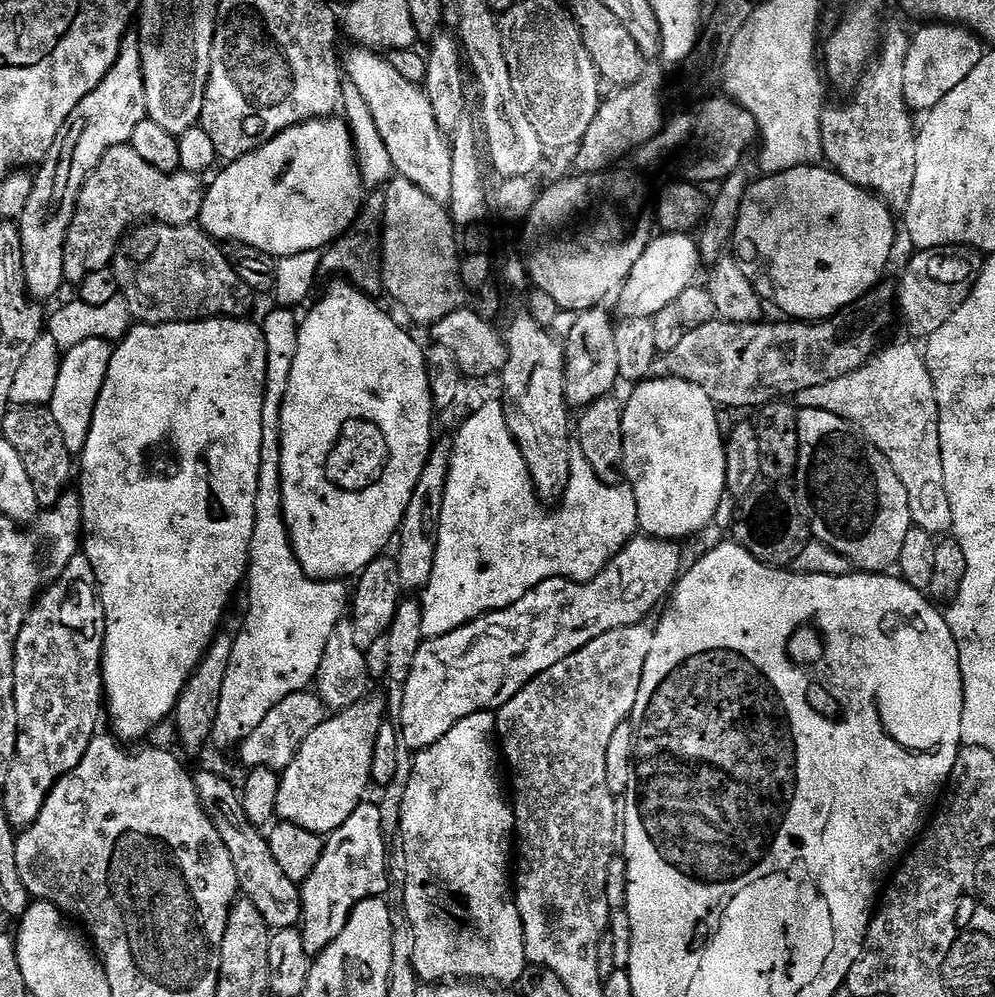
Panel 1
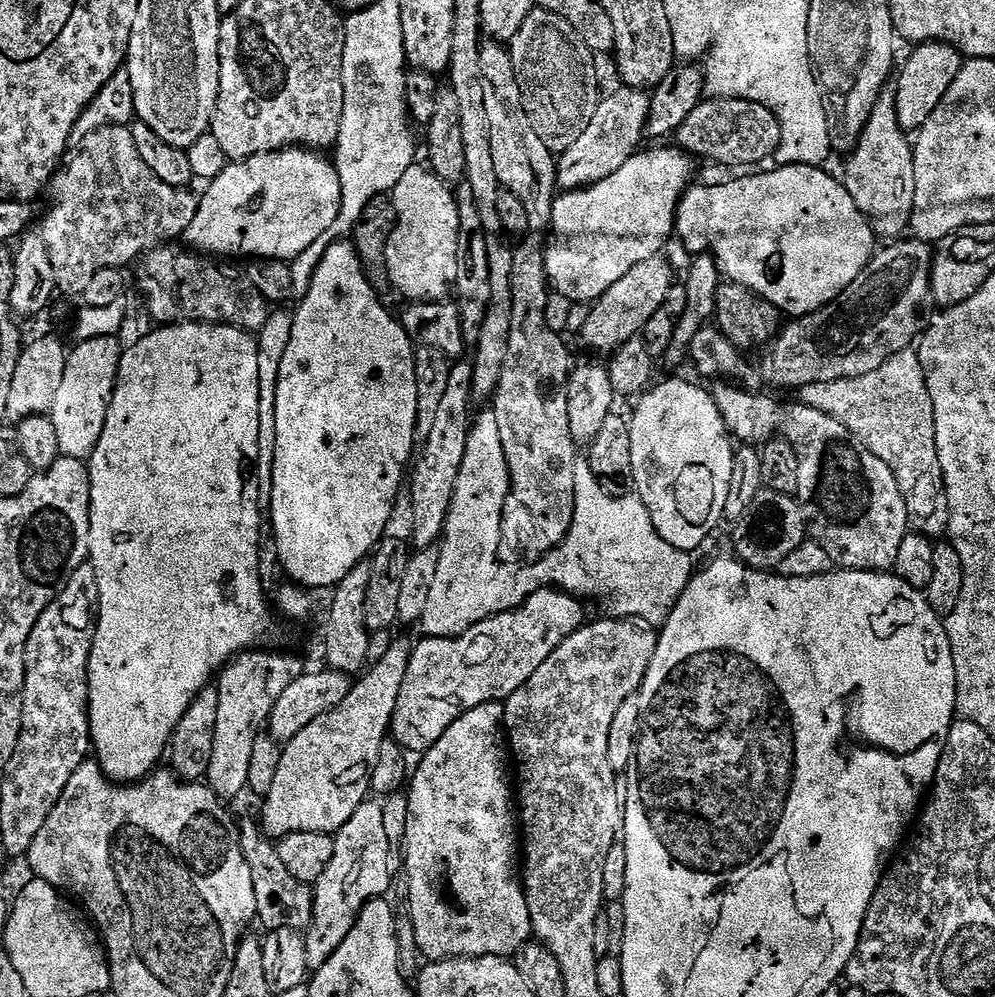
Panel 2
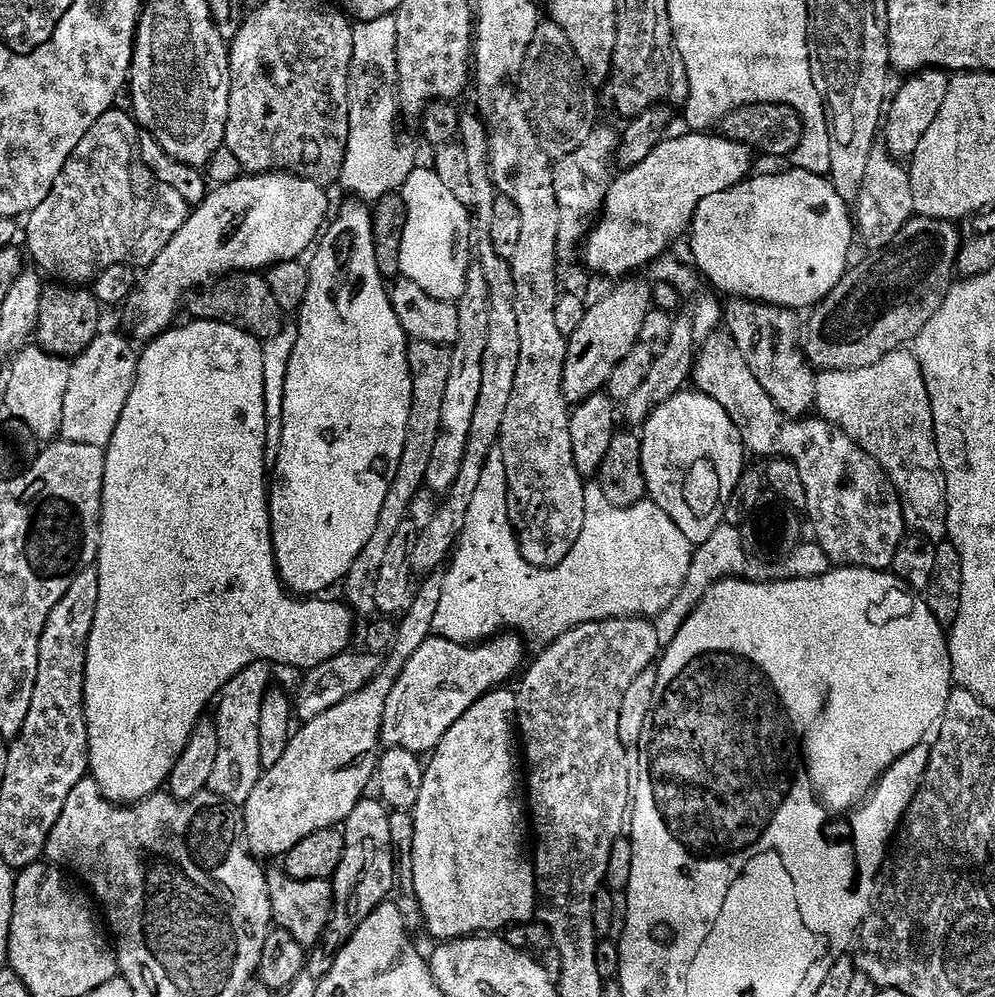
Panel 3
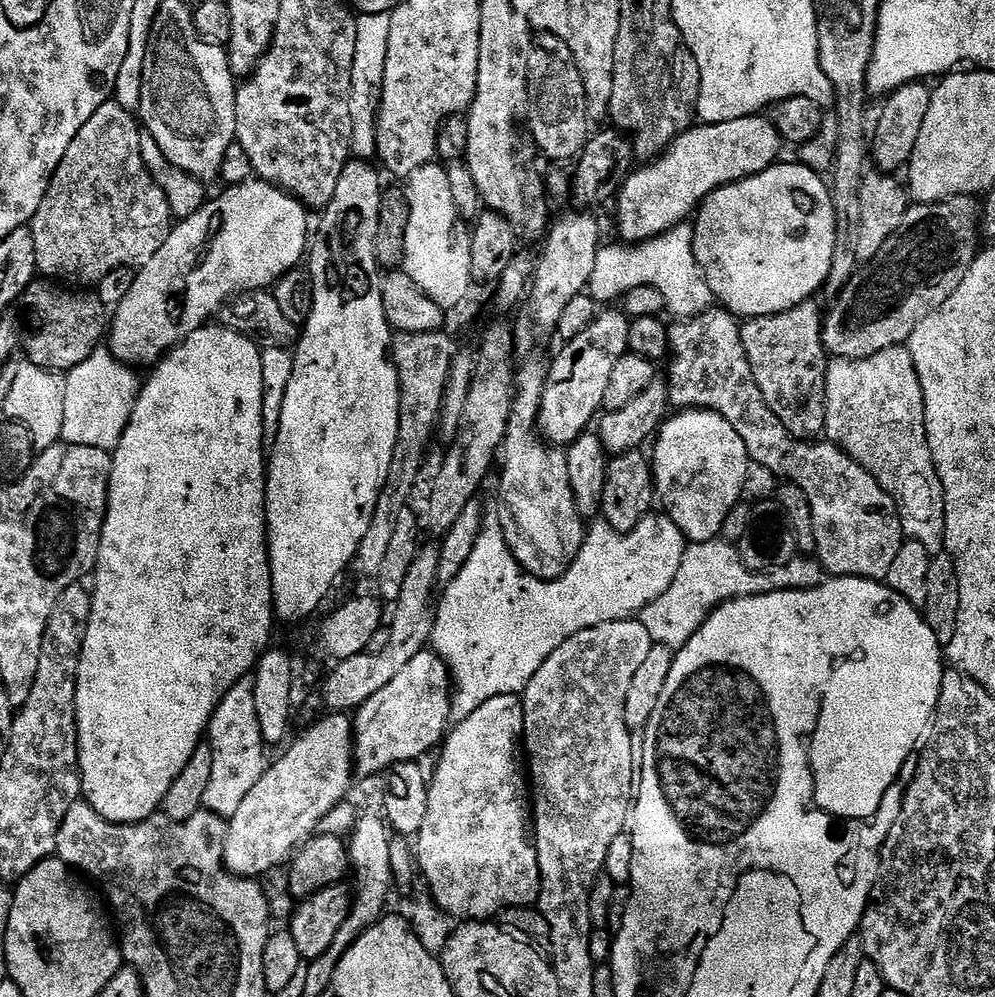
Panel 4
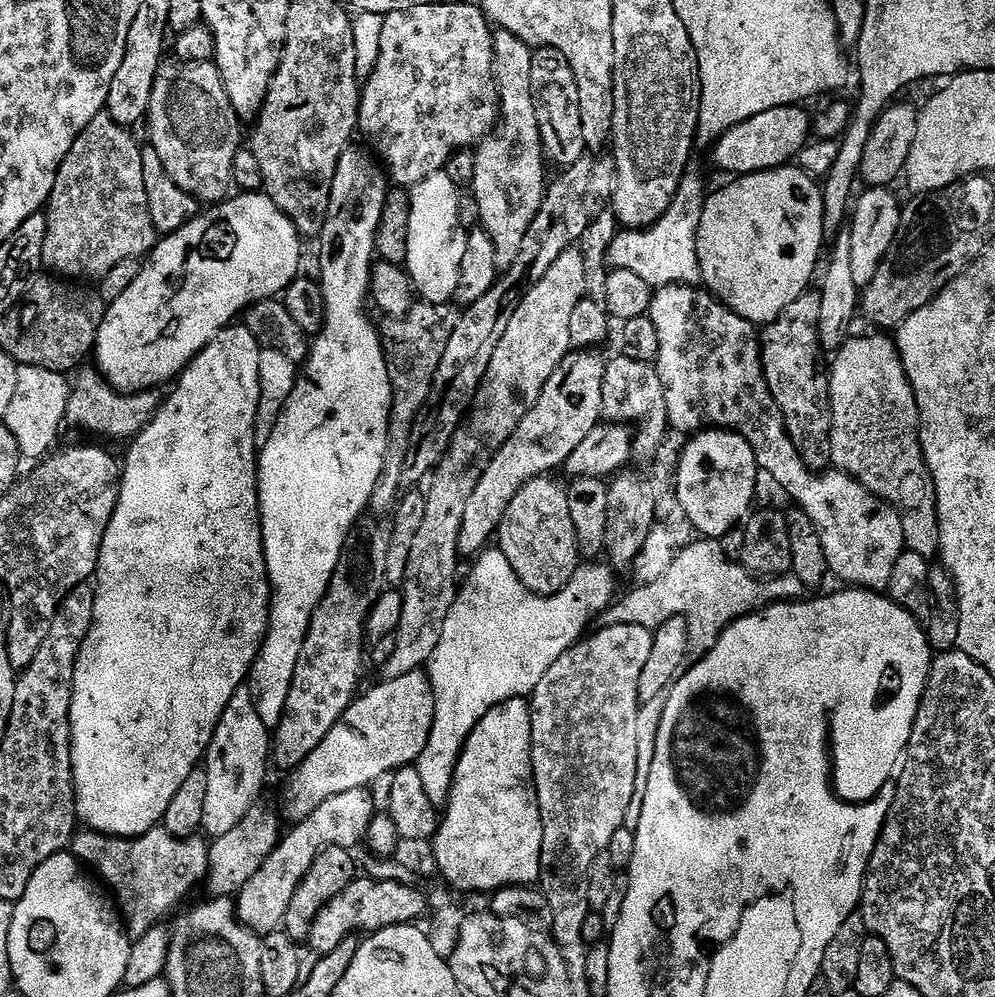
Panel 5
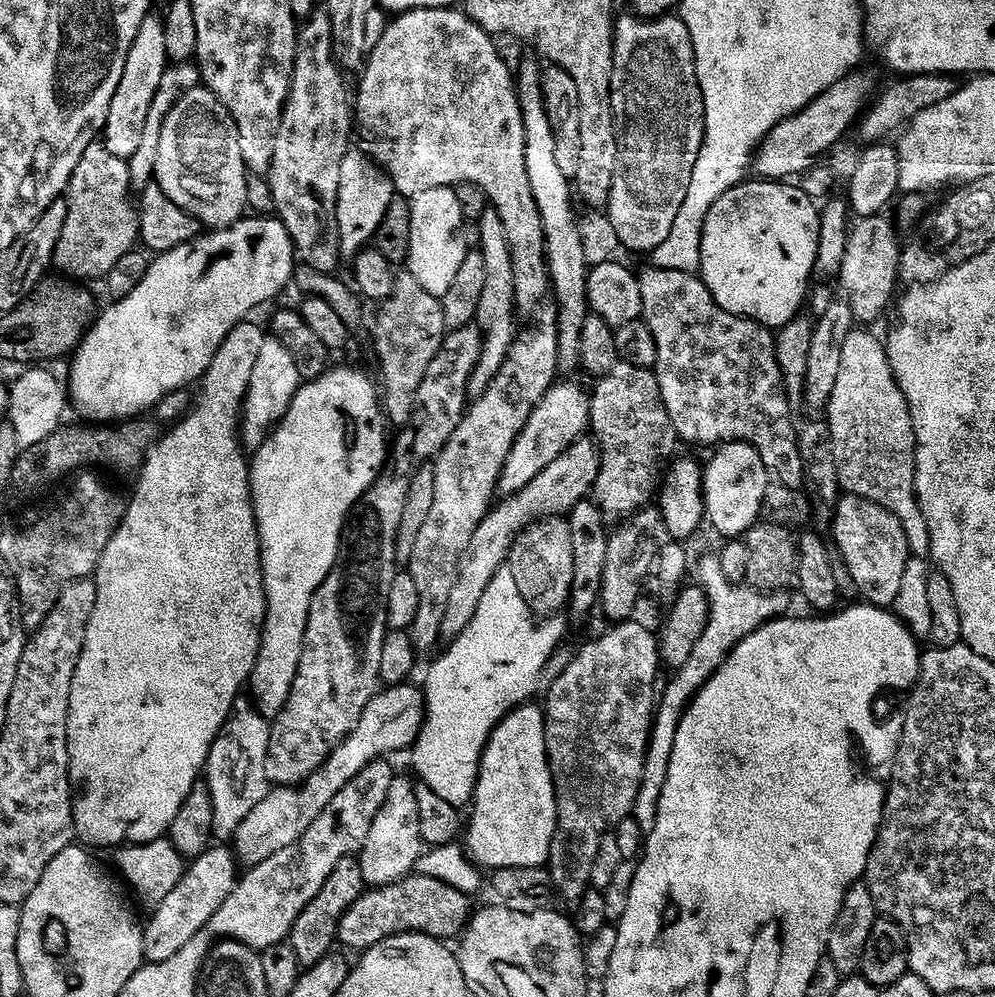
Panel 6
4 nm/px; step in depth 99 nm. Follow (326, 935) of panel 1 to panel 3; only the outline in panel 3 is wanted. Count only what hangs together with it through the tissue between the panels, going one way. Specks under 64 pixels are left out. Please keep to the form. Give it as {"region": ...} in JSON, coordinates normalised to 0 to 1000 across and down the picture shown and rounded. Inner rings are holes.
{"region":[[[363,801],[362,806],[356,808],[356,812],[344,827],[346,856],[342,868],[338,871],[338,877],[332,884],[334,917],[322,943],[308,959],[308,974],[318,984],[322,984],[332,973],[343,951],[358,936],[362,926],[381,907],[387,906],[393,900],[390,898],[393,897],[394,886],[398,883],[398,871],[394,868],[393,855],[396,831],[391,811],[381,801],[370,801]]]}

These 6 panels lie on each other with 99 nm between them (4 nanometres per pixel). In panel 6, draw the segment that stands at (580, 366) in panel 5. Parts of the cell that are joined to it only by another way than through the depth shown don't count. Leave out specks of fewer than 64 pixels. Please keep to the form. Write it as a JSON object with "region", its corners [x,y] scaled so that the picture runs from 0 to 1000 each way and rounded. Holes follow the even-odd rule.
{"region":[[[556,385],[542,407],[535,412],[525,435],[513,451],[513,459],[509,461],[503,476],[502,492],[514,495],[533,487],[541,475],[545,475],[572,447],[592,432],[594,419],[595,403],[590,392],[587,394],[579,385]]]}

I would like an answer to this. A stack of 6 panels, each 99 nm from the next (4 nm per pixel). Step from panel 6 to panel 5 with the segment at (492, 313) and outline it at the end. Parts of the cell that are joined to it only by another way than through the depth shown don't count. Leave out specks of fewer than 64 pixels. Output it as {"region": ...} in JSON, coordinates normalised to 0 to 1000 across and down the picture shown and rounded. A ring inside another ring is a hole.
{"region":[[[499,31],[494,38],[503,118],[497,132],[477,149],[478,165],[472,193],[482,212],[482,225],[492,235],[504,270],[512,270],[525,253],[525,243],[546,205],[549,192],[549,153],[533,90],[536,49],[517,34]]]}

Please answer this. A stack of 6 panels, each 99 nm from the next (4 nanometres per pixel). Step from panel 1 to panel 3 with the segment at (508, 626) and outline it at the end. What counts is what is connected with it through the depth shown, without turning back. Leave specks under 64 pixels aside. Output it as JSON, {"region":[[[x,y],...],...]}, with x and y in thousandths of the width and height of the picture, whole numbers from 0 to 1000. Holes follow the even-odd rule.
{"region":[[[503,636],[493,644],[477,648],[431,640],[408,664],[404,676],[398,681],[396,692],[392,692],[392,698],[388,700],[385,741],[390,741],[391,747],[404,752],[433,755],[448,732],[452,732],[452,728],[456,728],[456,724],[460,724],[460,720],[464,720],[476,704],[489,698],[499,688],[510,687],[507,685],[519,673],[524,673],[528,665],[526,648],[524,641],[515,636]]]}

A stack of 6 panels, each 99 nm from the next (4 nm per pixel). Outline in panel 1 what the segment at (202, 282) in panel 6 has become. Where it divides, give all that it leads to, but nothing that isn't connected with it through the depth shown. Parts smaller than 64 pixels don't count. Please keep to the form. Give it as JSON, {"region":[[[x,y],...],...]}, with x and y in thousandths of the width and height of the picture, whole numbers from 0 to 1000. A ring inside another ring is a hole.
{"region":[[[342,118],[310,120],[307,124],[296,124],[294,128],[288,128],[286,132],[280,132],[275,139],[264,141],[256,152],[248,152],[245,156],[241,156],[225,166],[225,170],[218,175],[217,182],[208,186],[199,225],[218,243],[236,243],[247,247],[255,247],[259,251],[278,259],[308,253],[322,253],[329,249],[334,242],[339,241],[356,223],[356,219],[362,214],[362,207],[367,196],[368,186],[362,177],[358,148],[354,144],[354,133],[350,131],[349,123]]]}

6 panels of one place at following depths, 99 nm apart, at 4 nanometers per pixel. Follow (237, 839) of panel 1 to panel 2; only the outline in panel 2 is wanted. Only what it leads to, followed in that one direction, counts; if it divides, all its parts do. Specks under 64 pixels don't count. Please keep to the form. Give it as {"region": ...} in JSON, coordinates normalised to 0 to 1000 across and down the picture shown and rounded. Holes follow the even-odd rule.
{"region":[[[241,822],[241,848],[251,869],[251,882],[255,884],[255,905],[257,906],[257,923],[266,927],[266,932],[295,931],[309,933],[314,929],[315,888],[299,885],[287,873],[283,861],[279,861],[277,847],[272,842],[263,841],[263,830],[253,822]]]}

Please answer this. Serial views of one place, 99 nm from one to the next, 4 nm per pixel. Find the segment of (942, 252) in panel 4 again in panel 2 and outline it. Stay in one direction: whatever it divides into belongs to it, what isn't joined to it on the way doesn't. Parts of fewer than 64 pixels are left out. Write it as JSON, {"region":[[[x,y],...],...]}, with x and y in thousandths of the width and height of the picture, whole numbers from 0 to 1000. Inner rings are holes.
{"region":[[[909,240],[893,244],[896,245],[893,249],[885,248],[866,271],[866,275],[862,275],[862,279],[858,279],[858,283],[854,283],[854,287],[850,287],[850,291],[846,291],[846,295],[835,301],[830,308],[787,326],[786,331],[781,333],[780,340],[771,346],[772,354],[764,365],[765,375],[778,388],[803,391],[818,383],[862,379],[866,375],[874,375],[874,371],[882,371],[886,363],[890,363],[898,355],[916,350],[922,344],[923,338],[934,328],[933,312],[939,309],[939,249],[936,244],[928,241]]]}

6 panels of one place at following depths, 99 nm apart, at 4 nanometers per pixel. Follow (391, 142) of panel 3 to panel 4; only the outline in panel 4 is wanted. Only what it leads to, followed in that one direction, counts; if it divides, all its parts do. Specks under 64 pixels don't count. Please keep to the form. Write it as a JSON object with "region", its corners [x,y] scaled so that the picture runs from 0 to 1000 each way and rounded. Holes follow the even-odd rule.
{"region":[[[392,15],[358,16],[356,66],[352,74],[352,122],[354,123],[354,156],[370,162],[378,156],[378,123],[384,102],[384,78],[388,78],[388,49],[392,46]]]}

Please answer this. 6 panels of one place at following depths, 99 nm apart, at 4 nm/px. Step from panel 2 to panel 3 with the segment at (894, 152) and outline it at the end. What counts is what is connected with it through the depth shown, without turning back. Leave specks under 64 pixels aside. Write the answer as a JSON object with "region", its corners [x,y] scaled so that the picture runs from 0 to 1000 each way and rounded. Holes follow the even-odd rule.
{"region":[[[881,146],[874,154],[870,180],[866,183],[866,191],[858,206],[858,229],[863,244],[865,241],[876,255],[883,255],[897,245],[903,234],[918,220],[919,199],[913,175],[914,170],[906,161],[893,156],[887,147]]]}

